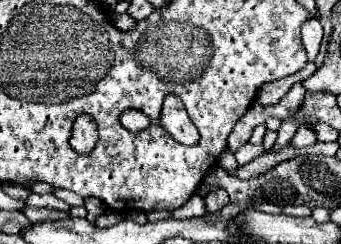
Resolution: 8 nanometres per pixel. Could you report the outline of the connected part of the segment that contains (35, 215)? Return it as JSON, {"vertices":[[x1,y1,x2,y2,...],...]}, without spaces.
{"vertices":[[25,208,23,214,31,222,47,222,47,220,65,220,71,214,69,212,59,212,59,210,47,210,47,208]]}

